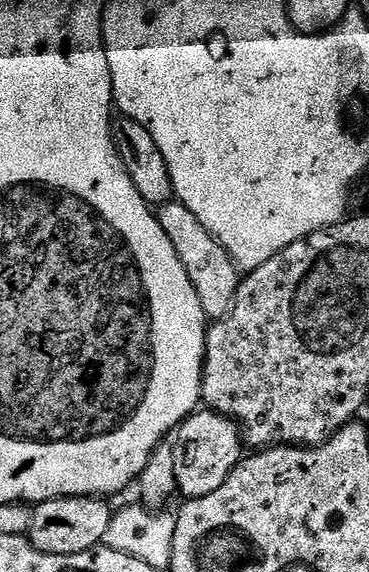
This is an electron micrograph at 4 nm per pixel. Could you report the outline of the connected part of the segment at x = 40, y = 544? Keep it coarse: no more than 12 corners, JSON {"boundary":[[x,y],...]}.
{"boundary":[[101,497],[32,508],[27,538],[48,555],[94,550],[114,526]]}

